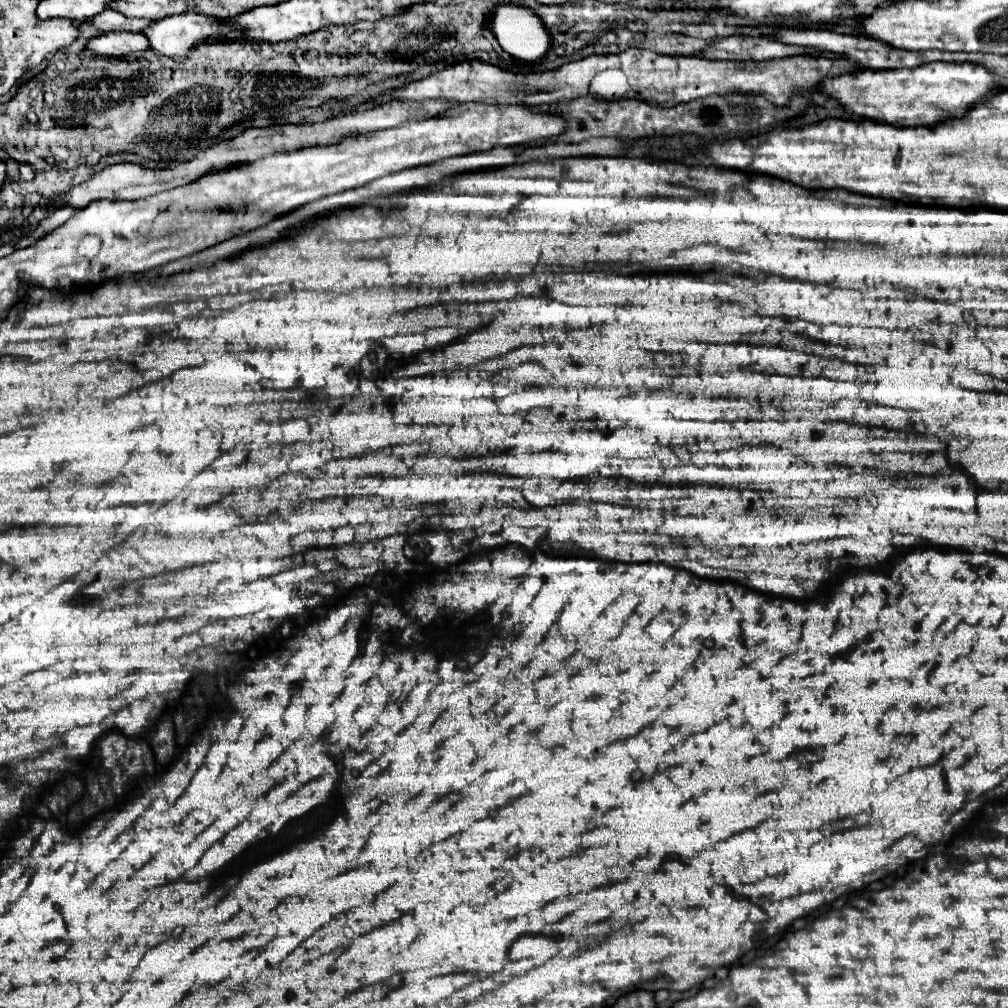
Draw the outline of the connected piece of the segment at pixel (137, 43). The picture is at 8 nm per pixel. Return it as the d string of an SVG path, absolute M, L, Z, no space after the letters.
M110 31L106 35L94 37L88 41L88 51L96 55L120 57L132 51L148 51L150 43L144 33L126 33L126 31Z

